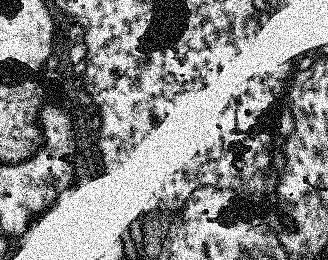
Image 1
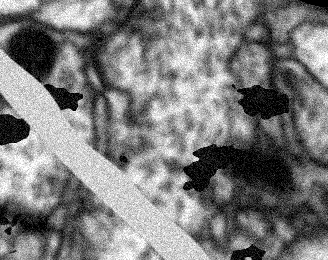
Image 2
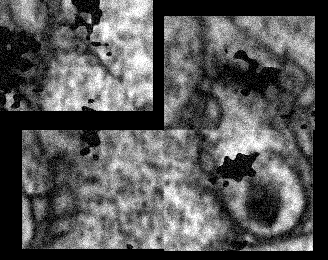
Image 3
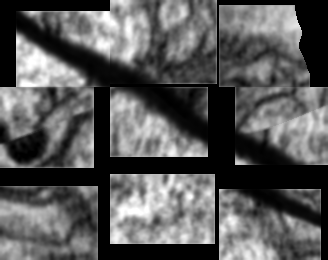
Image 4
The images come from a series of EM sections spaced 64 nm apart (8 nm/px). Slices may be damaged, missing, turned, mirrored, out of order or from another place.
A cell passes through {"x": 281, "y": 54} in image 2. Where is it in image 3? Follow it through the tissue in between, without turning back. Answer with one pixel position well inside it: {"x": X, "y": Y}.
{"x": 39, "y": 205}

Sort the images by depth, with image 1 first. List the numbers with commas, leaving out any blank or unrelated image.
1, 3, 4, 2

